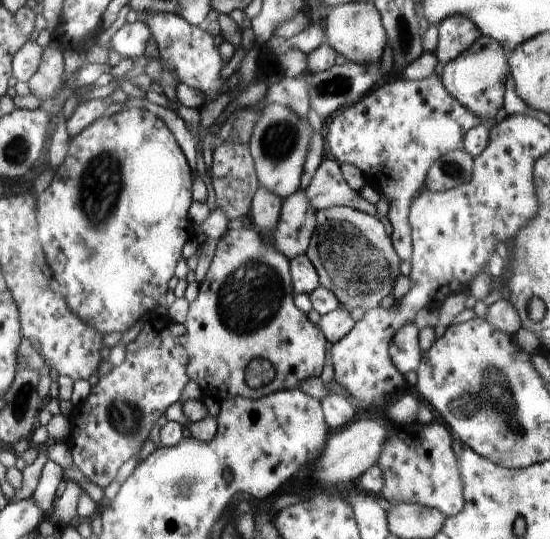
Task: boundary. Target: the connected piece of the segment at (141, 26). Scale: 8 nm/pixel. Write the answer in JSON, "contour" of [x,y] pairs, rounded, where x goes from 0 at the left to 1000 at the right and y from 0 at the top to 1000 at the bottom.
{"contour":[[[247,39],[247,43],[229,43],[225,50],[218,50],[211,58],[211,65],[204,69],[196,91],[207,91],[211,98],[222,102],[222,109],[251,109],[265,98],[269,91],[269,72],[280,69],[276,58],[265,50],[262,39]]]}

